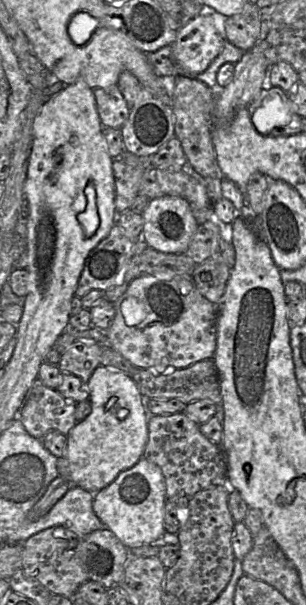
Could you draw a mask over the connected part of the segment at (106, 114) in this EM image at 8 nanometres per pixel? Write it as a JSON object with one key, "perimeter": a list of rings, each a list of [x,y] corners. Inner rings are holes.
{"perimeter":[[[118,84],[94,89],[97,112],[101,124],[121,129],[129,117],[129,106],[121,94]]]}

